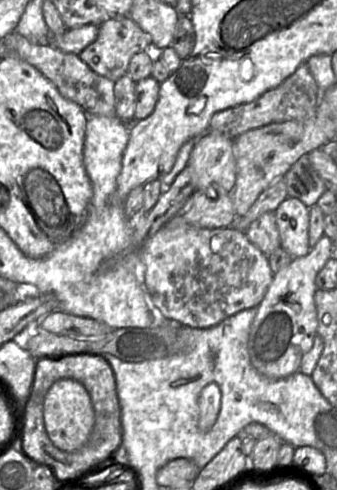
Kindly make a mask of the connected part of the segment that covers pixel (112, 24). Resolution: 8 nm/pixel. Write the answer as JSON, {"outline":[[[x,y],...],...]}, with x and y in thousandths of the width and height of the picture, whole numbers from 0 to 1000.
{"outline":[[[383,33],[312,39],[294,53],[288,78],[252,96],[231,112],[234,118],[282,149],[341,167],[377,149],[389,118],[412,106],[448,100],[448,82]]]}

